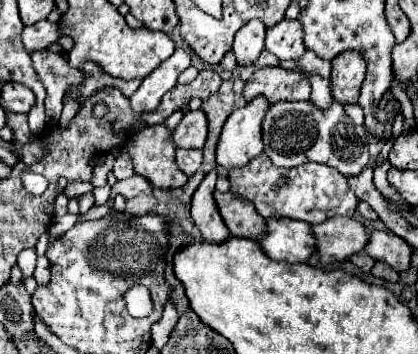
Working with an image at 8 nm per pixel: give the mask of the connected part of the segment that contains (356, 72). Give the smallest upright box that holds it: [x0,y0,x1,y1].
[331,52,365,104]

